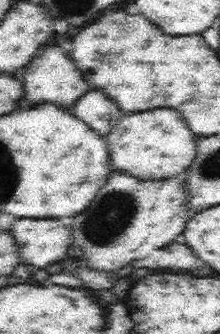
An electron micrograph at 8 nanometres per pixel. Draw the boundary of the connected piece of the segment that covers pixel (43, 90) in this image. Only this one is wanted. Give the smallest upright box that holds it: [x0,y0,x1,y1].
[23,45,90,108]

